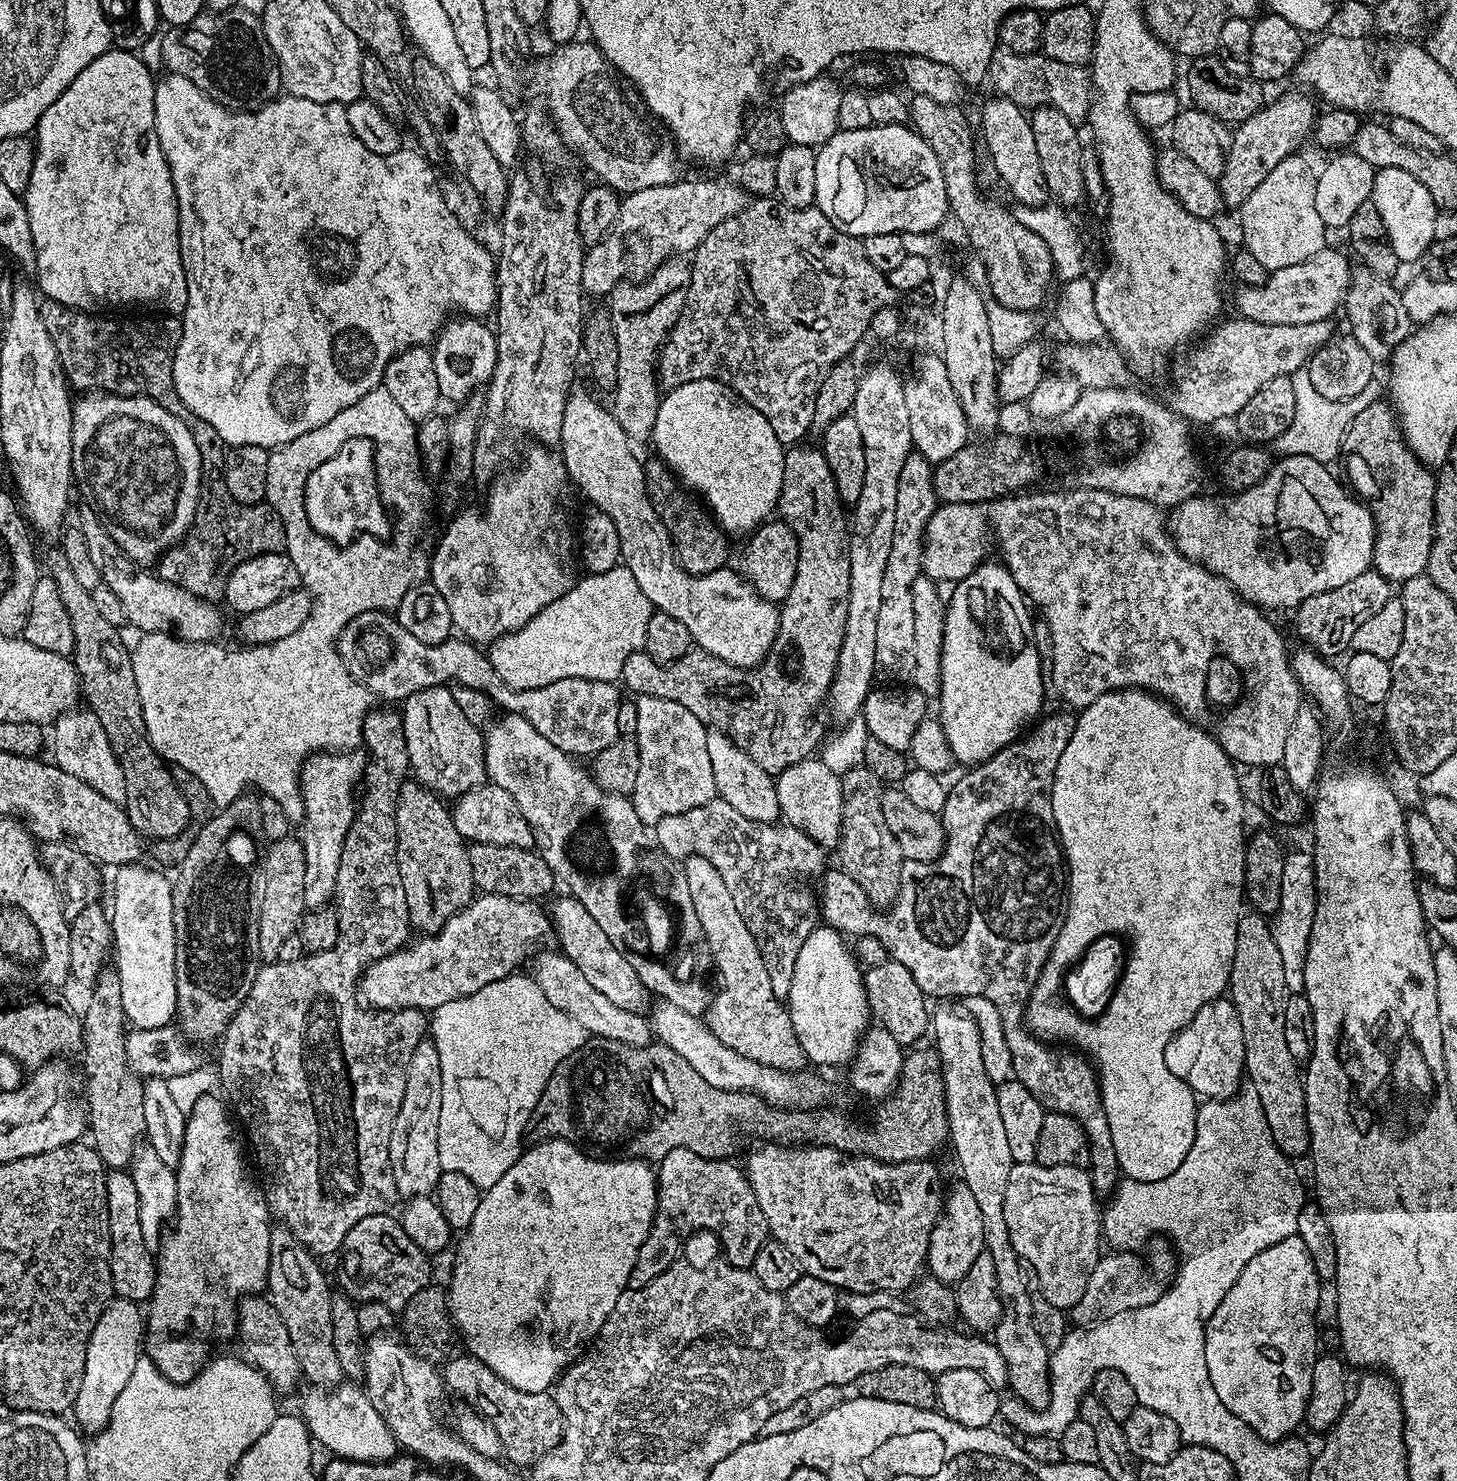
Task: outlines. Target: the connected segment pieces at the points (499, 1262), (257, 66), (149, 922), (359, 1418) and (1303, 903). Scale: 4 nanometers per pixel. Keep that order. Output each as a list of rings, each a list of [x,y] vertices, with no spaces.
[[[567,1138],[541,1140],[531,1146],[532,1149],[529,1147],[524,1150],[510,1170],[481,1195],[478,1210],[474,1213],[474,1222],[463,1229],[461,1236],[464,1237],[461,1238],[460,1249],[456,1252],[456,1265],[452,1268],[452,1285],[447,1285],[446,1291],[452,1323],[459,1339],[460,1336],[464,1339],[464,1344],[468,1347],[465,1349],[486,1366],[490,1366],[490,1370],[494,1370],[498,1378],[510,1382],[514,1390],[547,1392],[595,1340],[598,1330],[602,1330],[602,1322],[610,1318],[614,1302],[618,1302],[618,1298],[628,1288],[628,1279],[634,1270],[634,1258],[638,1258],[638,1250],[642,1242],[646,1242],[656,1217],[656,1174],[651,1163],[627,1158],[597,1158]]]
[[[239,6],[225,12],[205,11],[188,24],[169,27],[163,35],[161,60],[163,67],[173,76],[190,78],[190,82],[194,82],[198,90],[214,98],[222,107],[233,110],[255,110],[281,95],[280,69],[276,67],[276,59],[270,50],[270,42],[266,42],[264,25],[257,13],[247,12]]]
[[[140,864],[120,866],[115,869],[116,881],[112,884],[112,908],[110,904],[110,919],[112,922],[112,952],[114,953],[114,967],[118,978],[122,982],[122,1010],[125,1021],[133,1029],[166,1027],[173,1023],[176,1014],[176,971],[174,970],[174,950],[176,939],[174,938],[174,906],[172,905],[173,881],[163,876],[160,870],[144,870]]]
[[[341,1382],[329,1389],[306,1388],[300,1396],[298,1415],[319,1447],[321,1444],[329,1448],[333,1457],[342,1460],[384,1461],[397,1455],[398,1445],[392,1431],[359,1383]]]
[[[1292,851],[1285,855],[1282,870],[1282,898],[1278,901],[1278,910],[1270,918],[1274,943],[1278,945],[1278,954],[1282,954],[1284,986],[1289,993],[1300,994],[1304,990],[1304,967],[1306,950],[1310,942],[1310,930],[1314,926],[1314,906],[1316,889],[1313,882],[1313,866],[1309,851]]]

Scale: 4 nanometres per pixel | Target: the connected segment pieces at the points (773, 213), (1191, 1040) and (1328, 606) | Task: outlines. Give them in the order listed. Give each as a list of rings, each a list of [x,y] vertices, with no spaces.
[[[756,198],[743,208],[738,214],[726,218],[702,238],[696,248],[694,259],[691,261],[692,281],[688,287],[688,297],[683,310],[667,342],[660,348],[658,361],[658,379],[665,389],[671,390],[678,385],[694,380],[717,380],[720,384],[727,385],[740,399],[745,400],[750,406],[758,410],[774,426],[778,440],[785,446],[796,446],[807,432],[813,431],[812,419],[814,418],[814,402],[818,398],[818,390],[822,390],[822,381],[826,374],[838,363],[845,359],[856,348],[856,343],[863,336],[869,335],[869,328],[878,310],[891,308],[897,303],[898,289],[888,281],[887,275],[878,270],[878,266],[870,263],[866,258],[863,239],[846,234],[822,214],[822,210],[815,206],[810,208],[791,208],[768,198]]]
[[[1228,998],[1212,1000],[1202,1006],[1192,1021],[1169,1040],[1166,1053],[1168,1069],[1186,1081],[1197,1097],[1209,1100],[1228,1100],[1239,1093],[1246,1076],[1245,1058],[1242,1022]]]
[[[1375,570],[1358,574],[1358,578],[1346,582],[1346,586],[1338,586],[1334,590],[1326,590],[1322,594],[1314,594],[1306,598],[1294,610],[1296,616],[1296,632],[1305,640],[1311,651],[1325,657],[1333,658],[1339,652],[1349,651],[1354,633],[1370,614],[1382,610],[1388,600],[1393,599],[1394,588],[1387,578]]]

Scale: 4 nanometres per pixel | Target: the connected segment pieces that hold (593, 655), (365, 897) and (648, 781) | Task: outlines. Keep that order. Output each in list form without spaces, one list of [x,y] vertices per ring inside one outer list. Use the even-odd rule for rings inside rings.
[[[617,566],[605,572],[594,572],[577,579],[576,584],[562,598],[550,602],[526,626],[517,632],[500,636],[494,642],[496,656],[494,663],[498,670],[498,678],[512,688],[530,690],[540,686],[550,686],[562,678],[586,678],[598,682],[616,682],[620,680],[622,666],[626,666],[626,658],[630,654],[641,651],[646,642],[646,626],[650,626],[653,606],[642,594],[634,574],[623,566]]]
[[[373,710],[368,713],[364,720],[364,731],[362,733],[362,748],[366,756],[364,766],[364,779],[362,791],[358,796],[358,807],[356,816],[352,820],[350,830],[344,839],[342,854],[338,862],[338,874],[336,875],[336,891],[334,893],[334,911],[338,922],[338,942],[330,950],[313,952],[301,956],[298,962],[282,964],[279,962],[268,962],[257,971],[254,982],[250,986],[250,994],[246,994],[246,1002],[234,1014],[232,1021],[228,1023],[228,1029],[224,1031],[220,1044],[220,1066],[218,1065],[219,1083],[228,1091],[227,1099],[232,1099],[231,1107],[234,1116],[242,1125],[246,1133],[247,1143],[256,1151],[256,1160],[260,1163],[259,1175],[262,1177],[264,1199],[268,1201],[271,1215],[276,1216],[283,1227],[288,1228],[308,1248],[309,1252],[317,1258],[324,1256],[335,1257],[343,1249],[346,1234],[362,1218],[370,1218],[379,1212],[387,1213],[388,1208],[395,1200],[398,1200],[396,1183],[389,1171],[390,1165],[390,1138],[394,1118],[402,1106],[402,1098],[406,1094],[406,1074],[408,1063],[414,1054],[420,1040],[425,1039],[430,1028],[430,1020],[423,1011],[418,1008],[398,1009],[396,1011],[369,1010],[367,1007],[356,1005],[358,996],[358,981],[364,973],[364,969],[375,960],[382,959],[391,952],[396,952],[409,943],[408,932],[412,928],[410,914],[406,906],[406,893],[402,890],[402,882],[399,881],[398,862],[396,861],[396,832],[395,832],[395,806],[399,798],[400,787],[409,779],[410,765],[408,762],[408,751],[406,750],[406,734],[404,733],[404,722],[399,711],[379,712]]]
[[[636,696],[635,701],[638,710],[638,730],[634,737],[638,746],[638,782],[634,782],[630,799],[640,821],[654,826],[670,814],[682,814],[686,810],[694,810],[694,806],[717,799],[714,770],[710,766],[710,753],[706,751],[709,734],[706,725],[694,718],[686,706],[678,706],[678,702],[670,702],[667,698]]]

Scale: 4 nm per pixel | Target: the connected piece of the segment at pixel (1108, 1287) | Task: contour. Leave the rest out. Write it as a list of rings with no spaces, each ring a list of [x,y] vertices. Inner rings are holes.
[[[1167,1243],[1155,1244],[1147,1249],[1149,1252],[1145,1260],[1139,1260],[1136,1257],[1139,1255],[1135,1251],[1116,1250],[1111,1254],[1101,1255],[1094,1270],[1090,1270],[1090,1282],[1086,1282],[1086,1290],[1082,1293],[1082,1298],[1078,1298],[1076,1305],[1070,1309],[1071,1323],[1076,1326],[1101,1324],[1106,1318],[1114,1318],[1114,1314],[1122,1314],[1126,1310],[1146,1306],[1158,1299],[1175,1277],[1178,1256]]]

